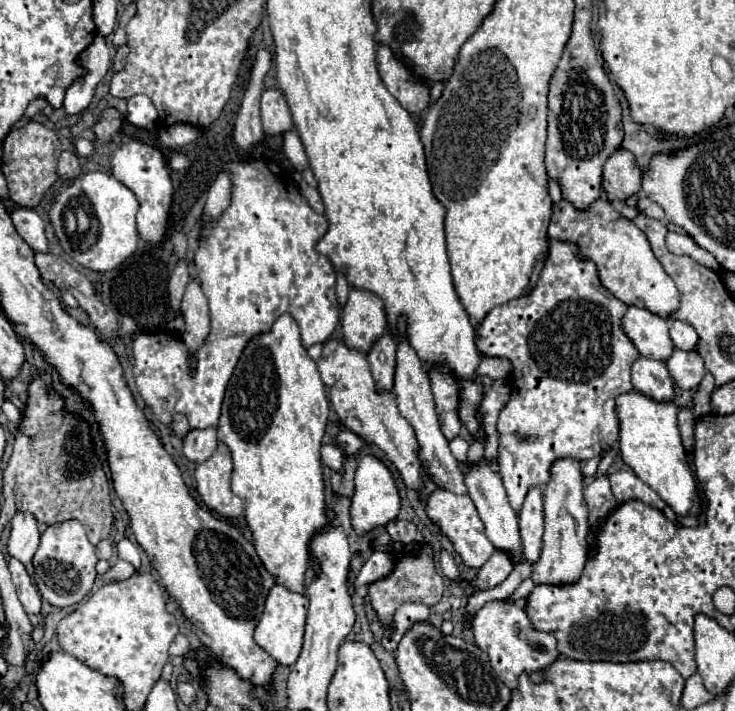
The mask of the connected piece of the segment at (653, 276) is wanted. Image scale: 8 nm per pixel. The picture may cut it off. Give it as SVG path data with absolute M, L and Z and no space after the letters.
M597 199L585 211L575 209L569 201L559 201L553 205L549 237L573 241L579 247L579 257L595 261L603 287L609 289L619 301L647 309L663 319L669 319L673 311L677 311L679 291L653 255L645 233L635 223L617 213L607 199Z

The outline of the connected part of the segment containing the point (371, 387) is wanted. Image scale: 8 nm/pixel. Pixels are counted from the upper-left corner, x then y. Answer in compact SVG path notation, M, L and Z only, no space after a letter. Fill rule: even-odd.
M329 339L323 345L323 355L319 359L319 373L325 385L329 387L329 399L335 407L341 423L357 433L365 443L377 445L385 457L397 467L401 479L411 489L423 487L423 473L419 463L419 445L413 433L413 427L399 415L395 395L391 391L377 391L367 357L361 351L349 349L343 341Z

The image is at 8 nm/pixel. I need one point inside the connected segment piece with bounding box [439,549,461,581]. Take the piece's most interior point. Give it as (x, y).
(447, 563)

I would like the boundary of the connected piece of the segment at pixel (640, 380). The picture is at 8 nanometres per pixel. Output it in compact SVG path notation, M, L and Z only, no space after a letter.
M639 357L633 363L633 387L637 391L645 391L645 395L653 395L653 399L673 399L673 395L675 395L673 379L671 379L665 363L655 361L655 359L645 359L645 357Z

